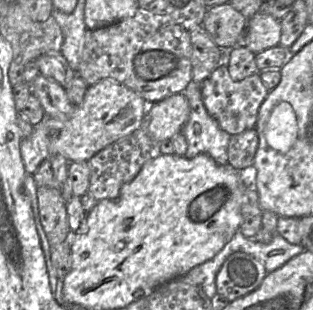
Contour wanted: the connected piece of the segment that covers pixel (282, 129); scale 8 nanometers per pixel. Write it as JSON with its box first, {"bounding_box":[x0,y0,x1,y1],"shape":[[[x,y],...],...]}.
{"bounding_box":[264,103,297,152],"shape":[[[289,103],[277,105],[271,112],[264,130],[267,144],[274,150],[286,152],[297,137],[297,117]]]}

